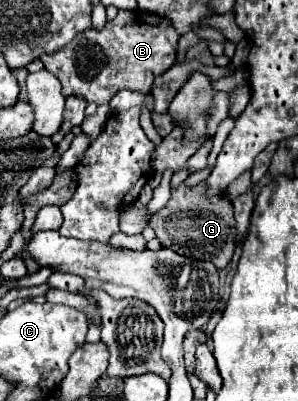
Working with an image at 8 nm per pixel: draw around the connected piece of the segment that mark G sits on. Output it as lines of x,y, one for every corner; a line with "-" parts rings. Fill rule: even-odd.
182,182
174,186
168,204
152,216
150,226
154,228
156,238
164,248
194,260
210,260
218,270
226,268
236,248
238,232
232,202
224,194
206,198
206,182
196,186
186,186

